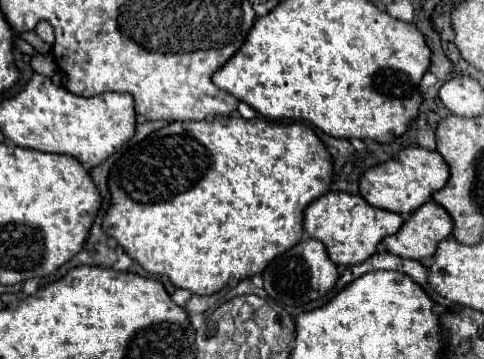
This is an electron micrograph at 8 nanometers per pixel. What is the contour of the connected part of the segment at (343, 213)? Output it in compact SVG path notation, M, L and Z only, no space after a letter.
M329 191L315 199L303 213L303 229L309 237L321 241L327 249L327 255L337 265L355 265L369 259L383 237L399 231L403 217L379 207L369 205L363 197L351 195L345 191Z

